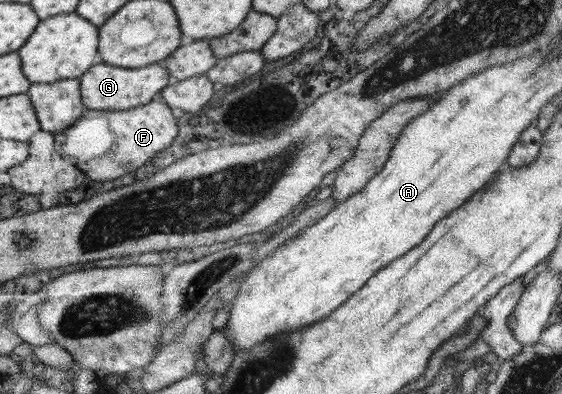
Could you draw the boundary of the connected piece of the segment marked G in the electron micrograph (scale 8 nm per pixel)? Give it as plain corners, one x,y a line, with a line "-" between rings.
99,60
98,64
82,77
83,98
89,109
92,110
126,111
154,101
156,93
163,93
173,82
175,80
170,71
161,64
154,64
142,69
128,69
108,65

